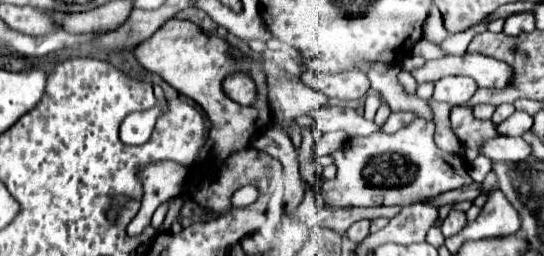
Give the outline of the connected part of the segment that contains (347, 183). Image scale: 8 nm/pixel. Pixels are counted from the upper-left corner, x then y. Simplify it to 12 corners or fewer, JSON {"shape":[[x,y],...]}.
{"shape":[[434,123],[348,139],[330,207],[410,205],[472,183]]}

